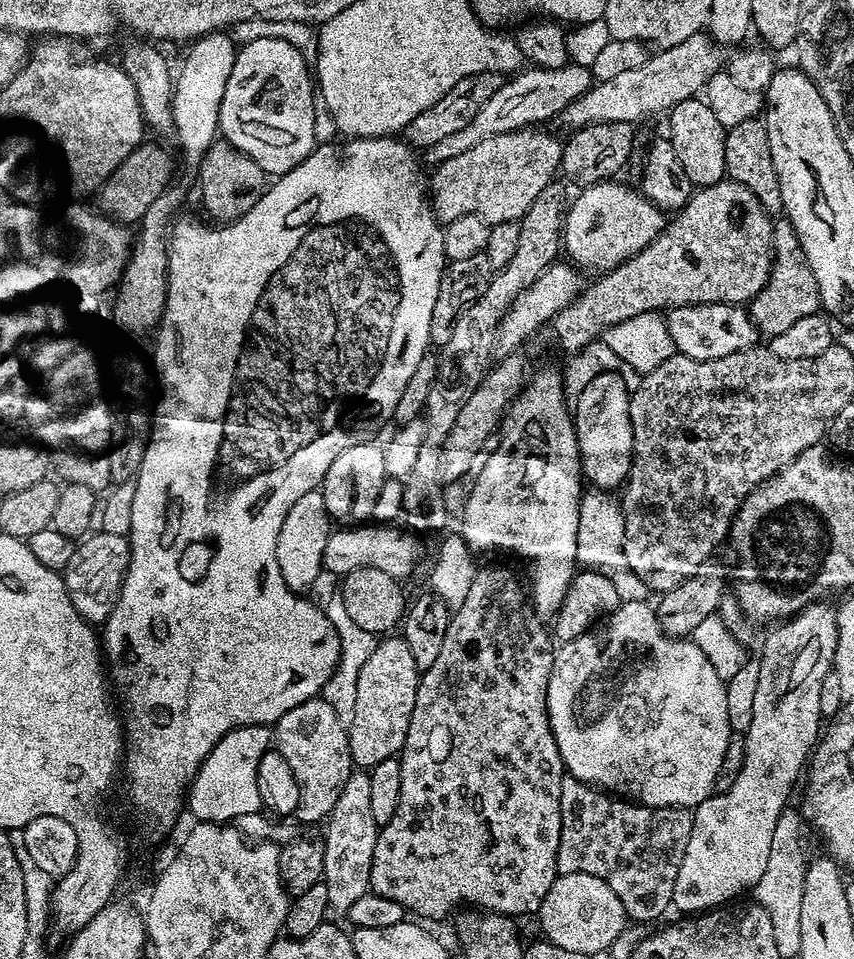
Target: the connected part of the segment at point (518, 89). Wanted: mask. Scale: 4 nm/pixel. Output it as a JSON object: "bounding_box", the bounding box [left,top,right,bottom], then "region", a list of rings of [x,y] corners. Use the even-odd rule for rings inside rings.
{"bounding_box":[422,63,594,166],"region":[[[569,63],[565,68],[538,68],[519,71],[514,77],[507,79],[498,92],[486,102],[482,110],[470,120],[468,126],[462,127],[457,133],[442,138],[423,149],[422,160],[425,165],[435,166],[450,158],[464,154],[479,142],[496,137],[500,133],[521,131],[537,125],[554,114],[559,115],[570,102],[589,91],[594,83],[592,71],[580,64]]]}

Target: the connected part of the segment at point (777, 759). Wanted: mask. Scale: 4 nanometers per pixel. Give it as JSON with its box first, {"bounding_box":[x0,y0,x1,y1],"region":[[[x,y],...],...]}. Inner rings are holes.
{"bounding_box":[673,602,838,914],"region":[[[821,602],[812,604],[808,608],[796,613],[795,616],[777,623],[776,628],[768,636],[768,641],[764,644],[764,657],[760,660],[760,673],[756,676],[756,689],[752,692],[752,717],[748,720],[748,732],[743,733],[744,737],[744,761],[742,762],[742,770],[738,774],[738,778],[734,778],[734,786],[730,786],[730,790],[725,792],[716,792],[715,794],[703,800],[701,804],[695,805],[692,812],[692,829],[690,830],[690,842],[686,846],[686,854],[682,858],[682,866],[678,870],[678,882],[674,886],[673,905],[684,912],[692,912],[691,914],[703,914],[709,910],[719,909],[721,906],[727,905],[729,902],[735,901],[739,892],[755,889],[758,878],[762,878],[762,874],[766,870],[766,862],[770,859],[770,841],[774,839],[774,826],[778,826],[778,814],[782,814],[782,810],[789,807],[790,800],[788,795],[792,792],[792,787],[796,784],[796,779],[801,779],[802,773],[805,771],[806,765],[809,763],[810,757],[822,735],[822,717],[820,715],[820,694],[822,692],[822,682],[826,678],[826,674],[833,671],[834,661],[836,659],[836,647],[838,646],[838,622],[836,621],[837,609],[827,608],[827,603]]]}

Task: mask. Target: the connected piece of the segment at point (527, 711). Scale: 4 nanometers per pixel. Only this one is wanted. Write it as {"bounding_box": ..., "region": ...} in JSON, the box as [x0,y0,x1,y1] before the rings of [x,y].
{"bounding_box":[368,568,566,920],"region":[[[484,568],[476,573],[466,602],[451,613],[448,633],[442,642],[442,650],[430,670],[423,672],[414,702],[414,714],[410,714],[410,730],[406,734],[404,750],[398,759],[402,766],[402,798],[398,798],[398,810],[394,818],[377,831],[374,858],[370,866],[368,887],[374,895],[381,895],[391,902],[400,903],[409,913],[417,912],[428,920],[440,920],[451,908],[459,904],[473,904],[473,909],[488,914],[509,918],[524,916],[527,912],[539,913],[540,903],[550,894],[550,886],[558,875],[558,842],[562,830],[560,813],[560,787],[566,775],[564,759],[560,757],[558,742],[548,721],[548,683],[552,673],[554,644],[548,641],[548,632],[543,628],[541,617],[524,597],[518,581],[508,568]]]}

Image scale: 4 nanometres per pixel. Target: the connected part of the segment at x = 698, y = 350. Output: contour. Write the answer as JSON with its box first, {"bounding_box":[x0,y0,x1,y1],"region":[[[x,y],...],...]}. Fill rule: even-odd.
{"bounding_box":[666,304,757,360],"region":[[[677,304],[667,309],[666,321],[676,352],[681,356],[689,356],[695,360],[726,358],[726,354],[741,352],[743,348],[753,347],[757,343],[757,325],[743,307],[734,304]]]}

